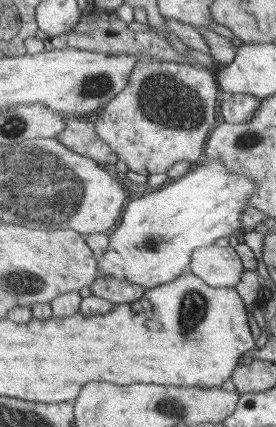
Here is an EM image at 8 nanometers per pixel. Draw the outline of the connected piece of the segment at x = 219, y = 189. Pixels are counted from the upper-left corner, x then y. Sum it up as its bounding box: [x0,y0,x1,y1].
[98,160,257,289]

